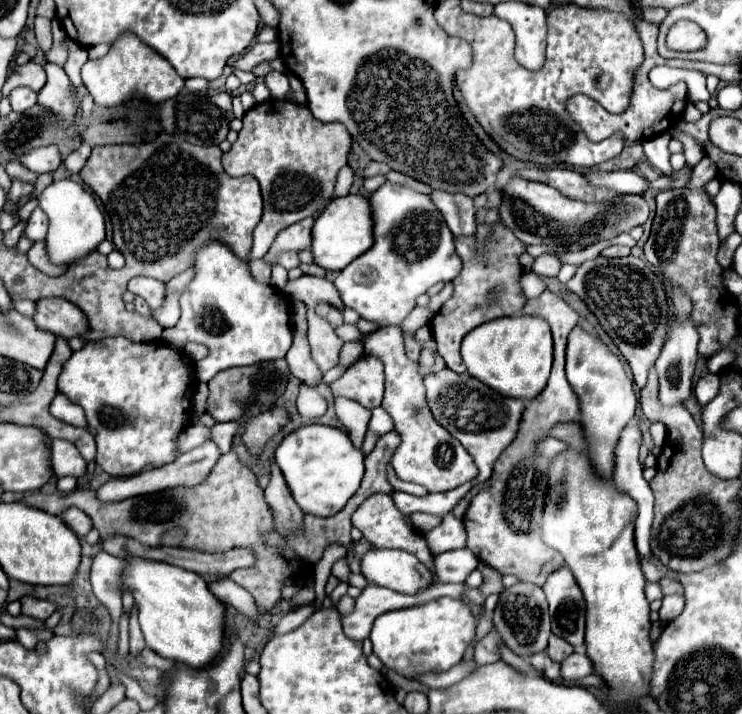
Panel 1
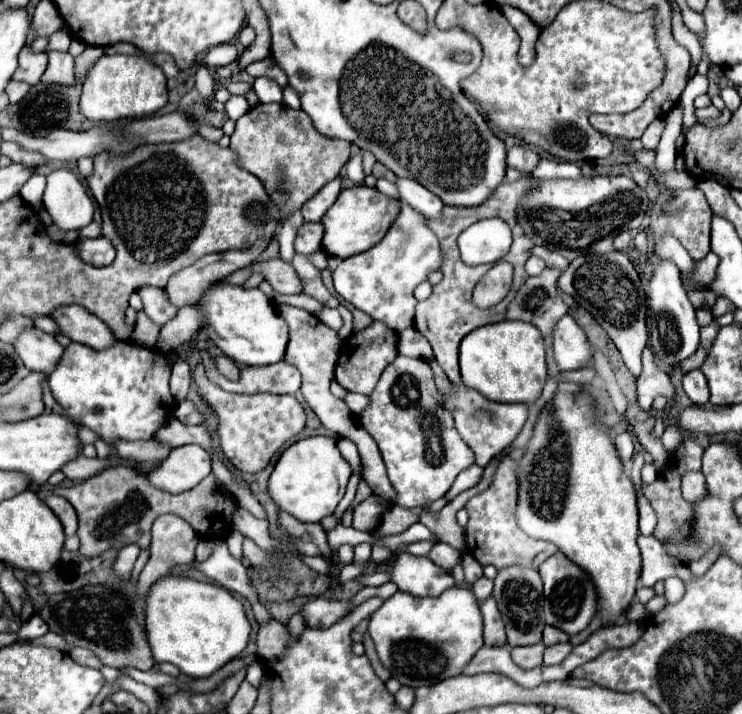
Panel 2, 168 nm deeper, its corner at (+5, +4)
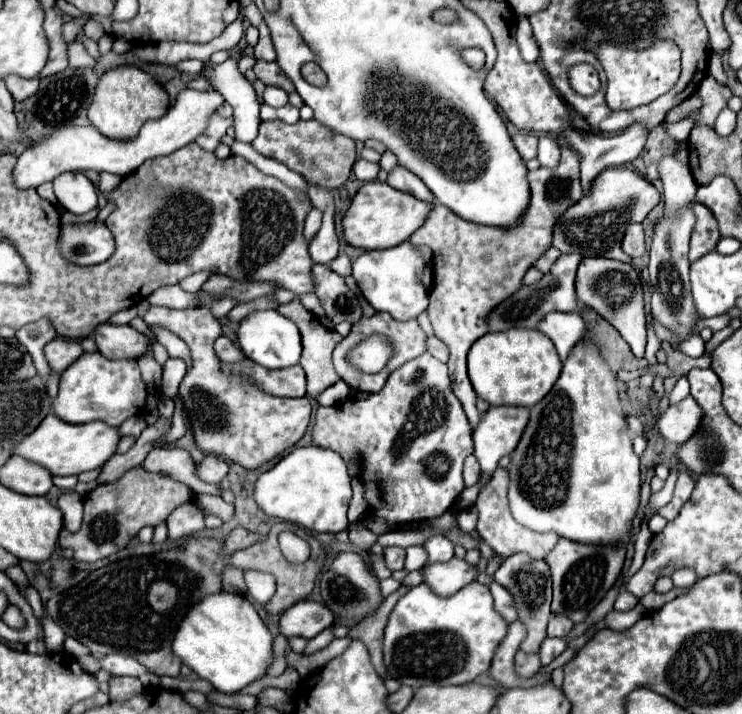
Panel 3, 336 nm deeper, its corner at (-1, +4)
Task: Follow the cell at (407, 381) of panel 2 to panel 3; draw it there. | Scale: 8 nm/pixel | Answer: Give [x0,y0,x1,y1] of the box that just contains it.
[313,352,473,524]

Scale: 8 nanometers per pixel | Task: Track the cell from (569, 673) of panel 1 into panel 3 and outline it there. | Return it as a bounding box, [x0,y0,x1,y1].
[539,638,567,666]

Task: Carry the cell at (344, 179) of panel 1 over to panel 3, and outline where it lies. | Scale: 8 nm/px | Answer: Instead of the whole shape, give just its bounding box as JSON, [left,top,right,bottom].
[305,208,323,240]

